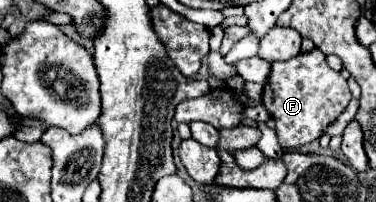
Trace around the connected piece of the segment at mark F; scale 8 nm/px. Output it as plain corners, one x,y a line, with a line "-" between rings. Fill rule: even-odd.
317,49
311,53
299,53
289,61
273,63
263,91
263,105
275,119
279,145
285,149
295,149
319,139
323,129
337,119
349,101
351,93
347,81
327,65
325,55

